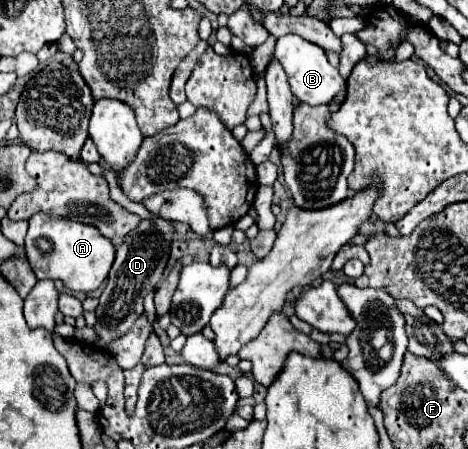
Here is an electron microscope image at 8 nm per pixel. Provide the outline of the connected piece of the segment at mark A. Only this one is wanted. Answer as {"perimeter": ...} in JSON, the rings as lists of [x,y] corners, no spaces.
{"perimeter":[[[36,213],[30,219],[24,249],[28,263],[38,279],[52,279],[52,281],[60,279],[66,289],[84,293],[94,291],[102,285],[114,261],[112,243],[106,237],[102,237],[96,231],[96,227],[64,217],[50,217],[46,213]]]}

